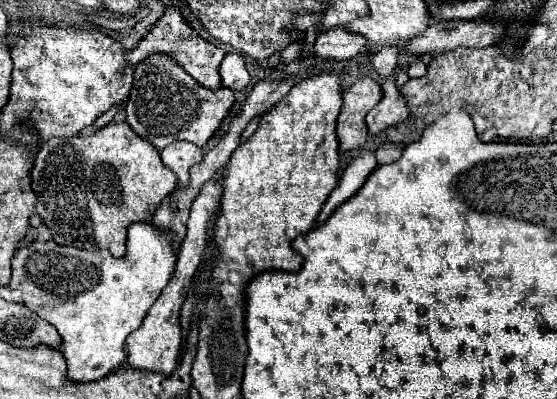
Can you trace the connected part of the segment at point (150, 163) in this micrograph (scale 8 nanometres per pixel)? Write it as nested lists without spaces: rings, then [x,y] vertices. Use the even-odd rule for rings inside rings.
[[[109,122],[105,128],[93,132],[91,136],[57,136],[45,140],[33,160],[29,176],[31,188],[37,196],[35,212],[51,230],[55,242],[83,250],[105,248],[117,258],[125,254],[127,226],[139,220],[151,220],[155,206],[161,204],[161,200],[177,188],[177,176],[165,168],[165,164],[159,160],[159,152],[147,140],[139,140],[127,122]]]

